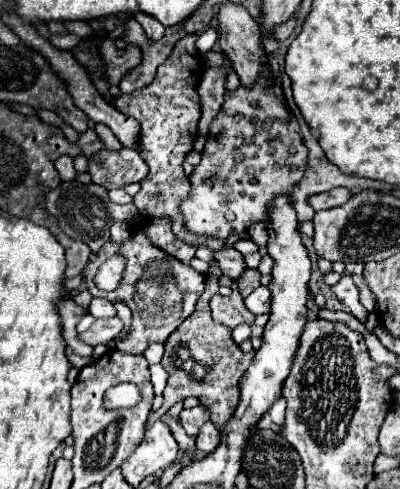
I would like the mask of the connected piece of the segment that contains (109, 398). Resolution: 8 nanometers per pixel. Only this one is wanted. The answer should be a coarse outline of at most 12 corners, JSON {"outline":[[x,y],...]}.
{"outline":[[121,383],[107,391],[107,409],[130,408],[141,400],[138,387]]}

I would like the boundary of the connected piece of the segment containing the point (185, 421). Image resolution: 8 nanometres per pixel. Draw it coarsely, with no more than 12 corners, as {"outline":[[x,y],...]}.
{"outline":[[202,406],[184,408],[180,422],[188,436],[198,436],[210,414]]}

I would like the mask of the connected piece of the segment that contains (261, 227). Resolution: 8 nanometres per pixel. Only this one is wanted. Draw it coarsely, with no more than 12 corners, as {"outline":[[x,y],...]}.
{"outline":[[267,222],[251,226],[248,232],[260,247],[268,243]]}

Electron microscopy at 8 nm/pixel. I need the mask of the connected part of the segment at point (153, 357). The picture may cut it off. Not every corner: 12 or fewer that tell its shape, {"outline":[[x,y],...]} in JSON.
{"outline":[[150,344],[144,356],[150,364],[158,364],[164,354],[162,344]]}

